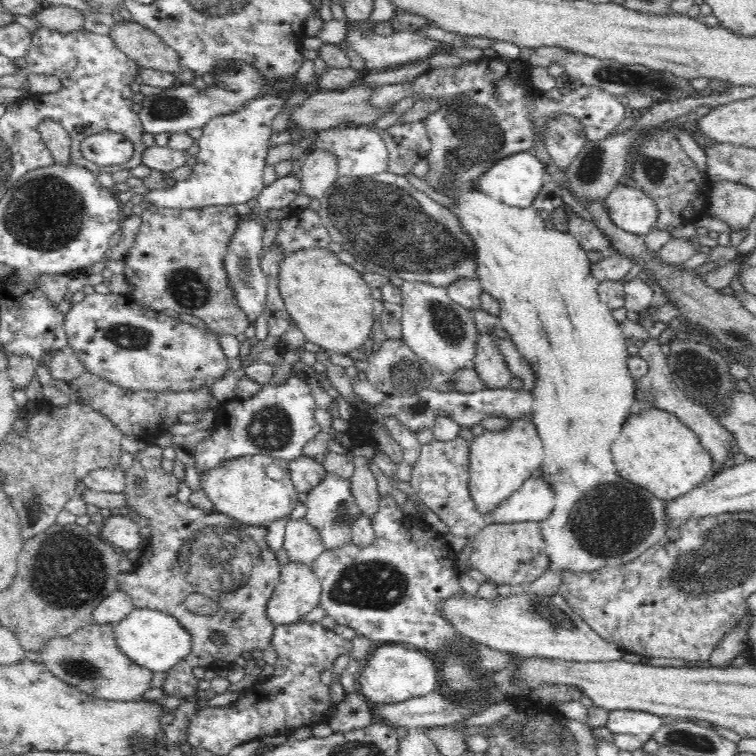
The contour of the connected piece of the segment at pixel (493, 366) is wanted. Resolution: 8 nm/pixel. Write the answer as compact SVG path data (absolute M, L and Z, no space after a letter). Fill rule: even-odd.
M482 331L479 335L472 366L476 369L483 386L485 388L509 387L513 376L499 348L494 345L498 338L488 331Z

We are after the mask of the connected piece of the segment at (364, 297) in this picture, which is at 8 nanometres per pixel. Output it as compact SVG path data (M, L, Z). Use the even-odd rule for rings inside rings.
M303 249L285 255L278 277L280 293L289 316L303 332L306 342L338 354L363 350L374 324L374 299L362 274L340 263L329 249Z

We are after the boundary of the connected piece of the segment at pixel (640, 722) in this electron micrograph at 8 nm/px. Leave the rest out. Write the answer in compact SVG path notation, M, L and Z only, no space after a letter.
M632 710L610 711L606 727L614 735L630 734L646 741L663 726L663 719L648 712Z

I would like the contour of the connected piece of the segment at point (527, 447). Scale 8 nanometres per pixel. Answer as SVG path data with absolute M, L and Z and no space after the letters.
M527 417L510 418L508 428L486 431L474 436L470 442L468 480L470 495L482 515L486 516L495 505L520 489L526 480L536 472L544 462L543 442L533 419Z

